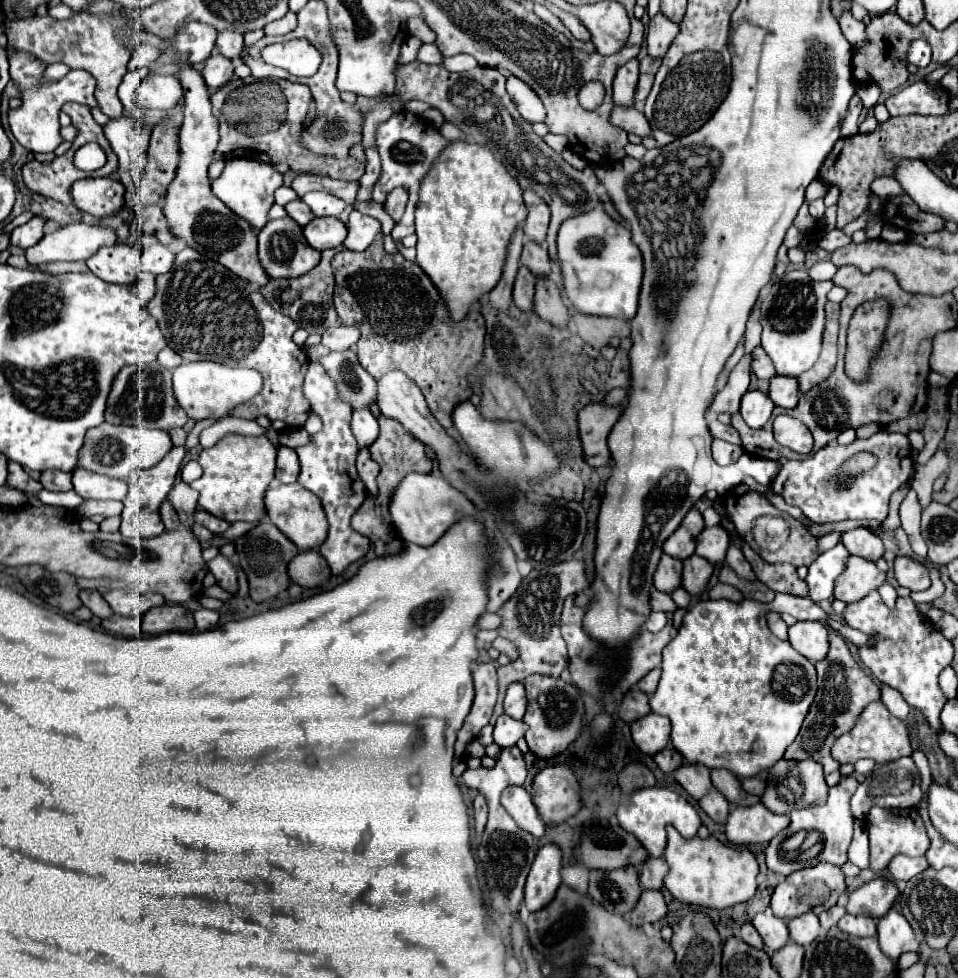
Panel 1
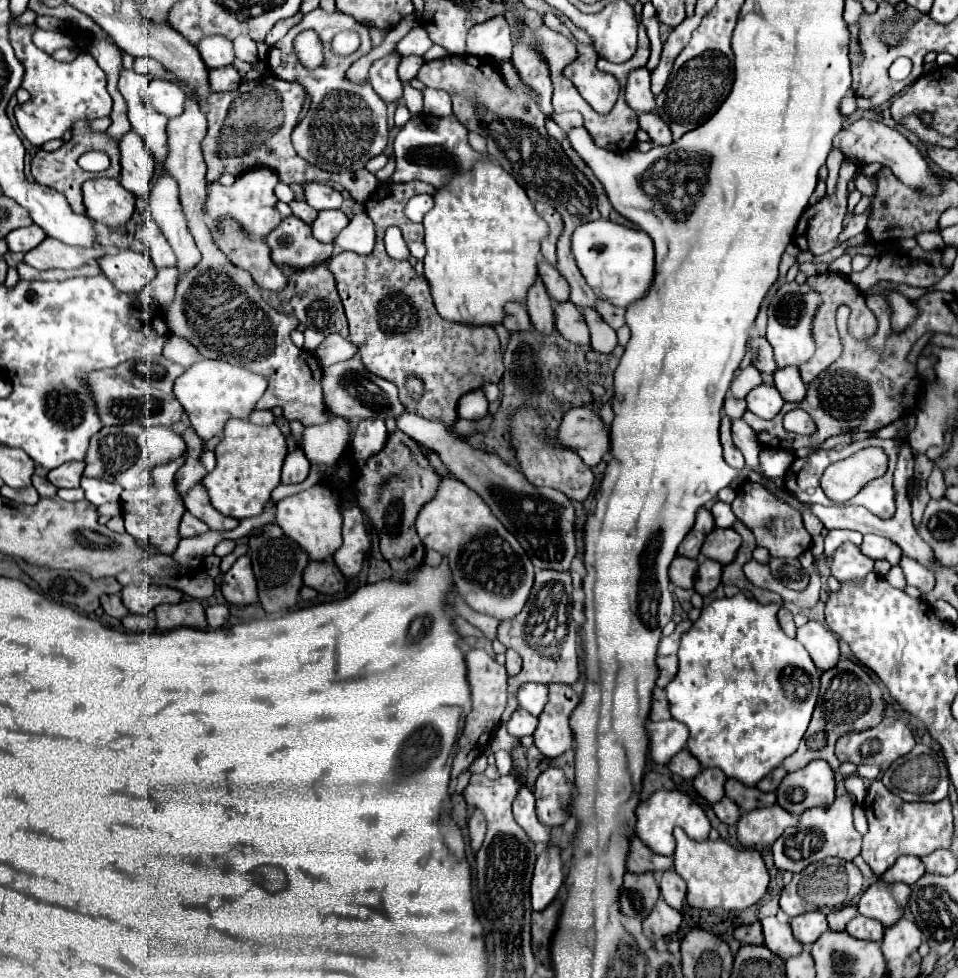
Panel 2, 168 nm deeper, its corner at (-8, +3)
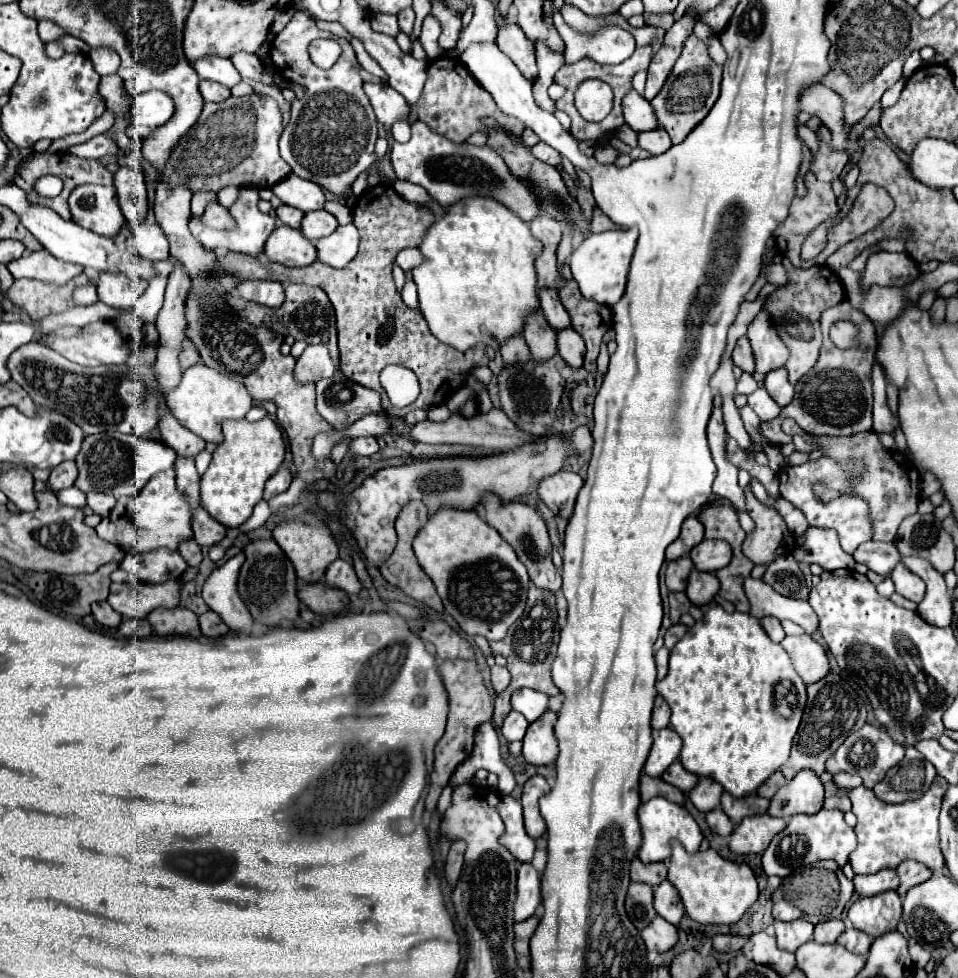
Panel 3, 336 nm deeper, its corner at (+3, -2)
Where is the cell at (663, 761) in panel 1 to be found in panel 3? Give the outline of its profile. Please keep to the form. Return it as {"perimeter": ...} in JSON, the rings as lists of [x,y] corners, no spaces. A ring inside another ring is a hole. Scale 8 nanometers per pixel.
{"perimeter":[[[675,761],[675,763],[671,763],[671,767],[661,775],[663,777],[663,781],[667,781],[667,783],[671,783],[673,787],[679,787],[681,791],[691,791],[693,787],[695,787],[695,783],[697,783],[697,775],[693,775],[693,773],[689,773],[689,771],[685,771],[683,769],[683,765],[679,763],[679,761]]]}

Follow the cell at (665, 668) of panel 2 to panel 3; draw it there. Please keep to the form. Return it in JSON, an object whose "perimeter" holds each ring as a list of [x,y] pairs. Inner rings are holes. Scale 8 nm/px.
{"perimeter":[[[661,647],[655,653],[655,661],[657,661],[657,681],[663,681],[667,677],[667,665],[669,665],[669,651],[665,647]]]}

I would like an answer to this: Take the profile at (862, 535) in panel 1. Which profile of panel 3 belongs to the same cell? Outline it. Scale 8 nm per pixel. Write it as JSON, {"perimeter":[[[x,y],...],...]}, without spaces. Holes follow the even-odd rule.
{"perimeter":[[[867,541],[857,547],[853,557],[857,563],[867,565],[871,571],[879,575],[889,575],[893,567],[899,563],[897,547],[885,541]]]}

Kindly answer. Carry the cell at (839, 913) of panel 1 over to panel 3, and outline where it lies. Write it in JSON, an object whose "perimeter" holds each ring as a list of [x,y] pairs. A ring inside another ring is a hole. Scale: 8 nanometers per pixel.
{"perimeter":[[[829,919],[815,925],[815,941],[817,943],[835,943],[837,937],[843,933],[845,925],[841,919]]]}

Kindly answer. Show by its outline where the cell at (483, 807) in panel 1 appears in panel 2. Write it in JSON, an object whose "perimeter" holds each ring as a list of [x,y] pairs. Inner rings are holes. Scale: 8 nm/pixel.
{"perimeter":[[[478,810],[472,812],[472,816],[470,816],[468,832],[470,832],[470,848],[472,848],[472,852],[476,852],[482,846],[482,840],[486,834],[486,820],[482,818],[482,814]]]}

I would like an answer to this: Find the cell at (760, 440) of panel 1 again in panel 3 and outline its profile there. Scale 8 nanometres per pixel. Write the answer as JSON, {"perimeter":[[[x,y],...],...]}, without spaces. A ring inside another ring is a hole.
{"perimeter":[[[843,301],[827,311],[823,311],[821,315],[821,331],[823,331],[823,347],[821,347],[821,357],[819,361],[815,363],[815,367],[805,373],[797,383],[795,383],[795,397],[793,401],[781,409],[779,417],[771,419],[771,421],[765,421],[759,425],[759,433],[769,439],[773,445],[783,445],[787,443],[787,437],[785,433],[781,431],[781,421],[785,417],[793,417],[797,421],[797,425],[809,433],[809,435],[833,435],[833,437],[839,437],[839,435],[855,435],[855,433],[861,433],[861,431],[871,431],[871,405],[873,405],[873,391],[871,391],[871,365],[875,361],[875,353],[877,353],[877,333],[875,333],[875,325],[861,313],[857,311],[855,307],[849,305],[849,301]],[[841,319],[849,319],[853,321],[857,327],[859,327],[859,341],[857,345],[851,349],[851,351],[839,351],[833,341],[829,339],[829,327],[835,323],[835,321],[841,321]]]}

